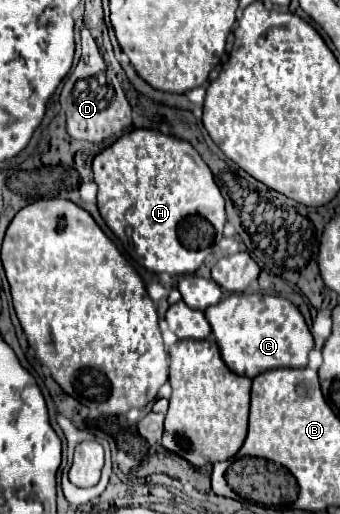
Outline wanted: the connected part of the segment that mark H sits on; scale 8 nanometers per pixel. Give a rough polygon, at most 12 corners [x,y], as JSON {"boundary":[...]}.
{"boundary":[[134,129],[98,209],[152,273],[196,273],[226,223],[198,151]]}

